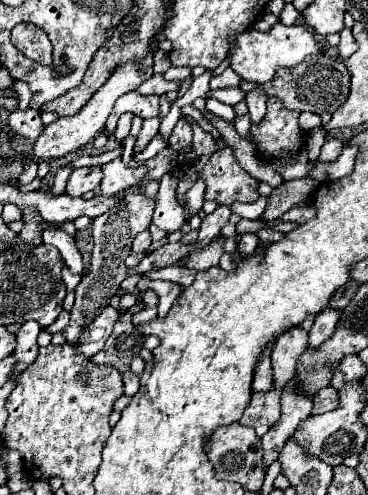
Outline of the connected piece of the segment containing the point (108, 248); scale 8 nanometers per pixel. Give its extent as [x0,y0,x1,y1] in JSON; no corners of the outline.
[63,191,155,345]

